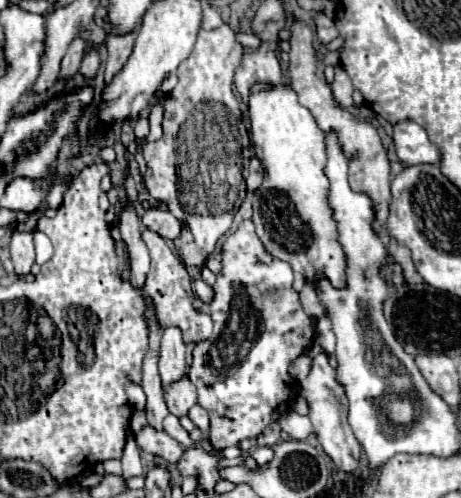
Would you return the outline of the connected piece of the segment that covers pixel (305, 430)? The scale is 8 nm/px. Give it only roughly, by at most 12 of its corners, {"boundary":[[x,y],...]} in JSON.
{"boundary":[[294,410],[280,416],[280,428],[294,440],[312,434],[308,416]]}

